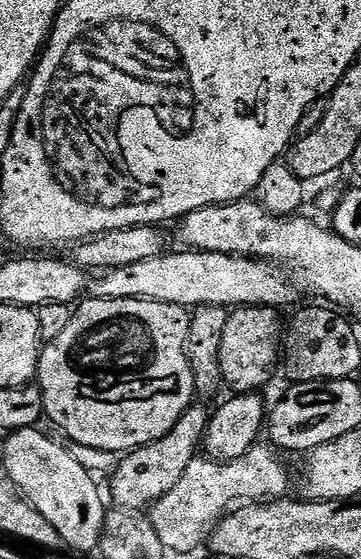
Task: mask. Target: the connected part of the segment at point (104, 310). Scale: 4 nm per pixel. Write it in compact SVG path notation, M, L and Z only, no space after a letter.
M89 297L77 309L66 323L64 320L57 336L39 351L36 378L47 419L66 435L64 438L70 444L78 443L93 451L128 453L163 438L186 414L185 406L195 399L193 369L183 346L183 331L177 328L173 316L174 308L168 303L152 303L146 299Z

